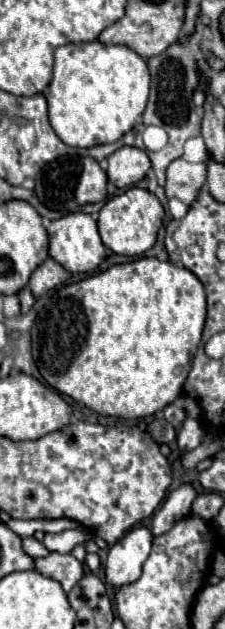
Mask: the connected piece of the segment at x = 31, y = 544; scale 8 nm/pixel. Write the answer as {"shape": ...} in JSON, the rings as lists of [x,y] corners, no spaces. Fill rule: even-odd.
{"shape":[[[33,536],[25,538],[25,552],[27,552],[31,558],[43,558],[43,556],[49,554],[47,548],[43,546],[43,542],[39,542],[39,540],[33,538]]]}

